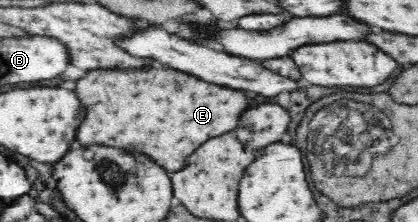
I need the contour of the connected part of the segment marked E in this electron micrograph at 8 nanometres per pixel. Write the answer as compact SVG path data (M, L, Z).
M93 70L87 72L81 80L77 80L75 96L79 98L85 118L77 126L75 138L81 146L113 146L135 150L149 156L155 164L163 166L167 172L179 172L185 166L187 156L191 156L207 138L225 134L237 128L239 116L249 106L245 92L235 92L229 88L221 88L215 84L207 84L203 80L195 80L189 74L179 70Z

